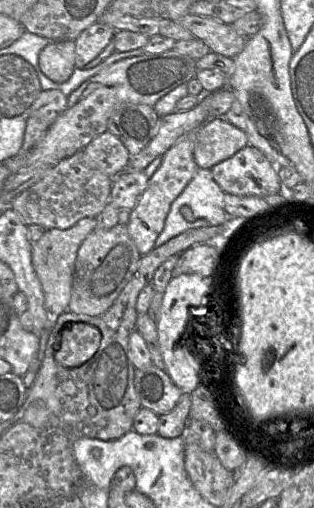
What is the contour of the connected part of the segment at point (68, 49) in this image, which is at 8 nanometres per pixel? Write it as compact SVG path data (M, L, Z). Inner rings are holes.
M75 40L51 41L39 54L41 71L56 83L66 82L75 67Z

